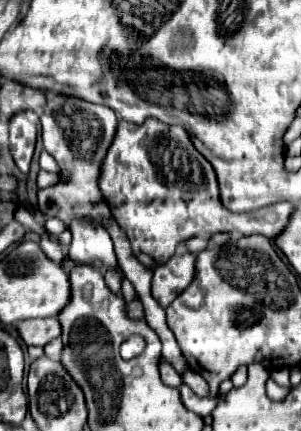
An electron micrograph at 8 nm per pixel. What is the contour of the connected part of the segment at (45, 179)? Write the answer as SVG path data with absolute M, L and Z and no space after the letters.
M48 171L38 173L38 189L54 187L54 185L58 185L58 181L60 181L60 177L56 173L48 173Z

